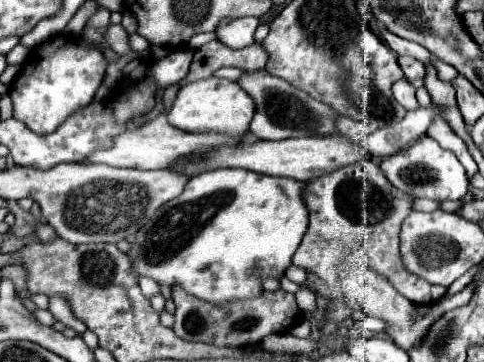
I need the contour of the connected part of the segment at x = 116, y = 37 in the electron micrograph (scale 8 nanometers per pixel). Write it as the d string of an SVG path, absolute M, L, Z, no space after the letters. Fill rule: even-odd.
M118 23L118 25L108 25L106 29L106 43L110 45L112 51L116 51L118 55L126 55L130 53L130 45L128 45L128 33L124 31L124 27Z

